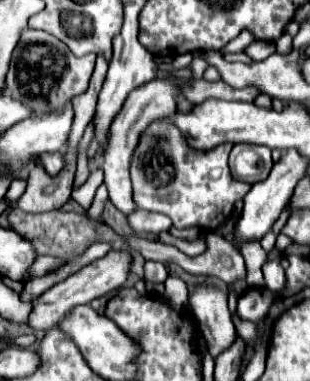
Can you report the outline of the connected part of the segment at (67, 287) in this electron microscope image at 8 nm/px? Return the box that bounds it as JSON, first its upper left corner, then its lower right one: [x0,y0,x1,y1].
[29,250,133,332]

